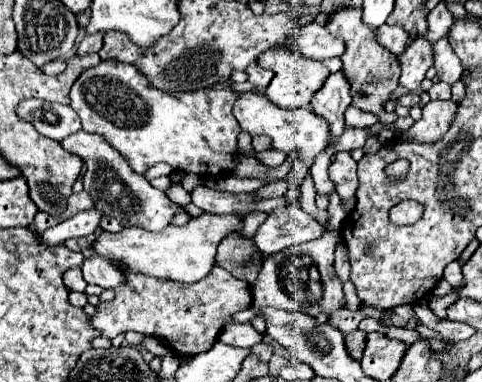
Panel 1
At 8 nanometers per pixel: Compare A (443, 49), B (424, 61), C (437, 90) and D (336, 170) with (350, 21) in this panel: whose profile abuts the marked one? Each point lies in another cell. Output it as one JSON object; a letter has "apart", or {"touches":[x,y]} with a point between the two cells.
{"A":"apart","B":{"touches":[399,71]},"C":"apart","D":"apart"}

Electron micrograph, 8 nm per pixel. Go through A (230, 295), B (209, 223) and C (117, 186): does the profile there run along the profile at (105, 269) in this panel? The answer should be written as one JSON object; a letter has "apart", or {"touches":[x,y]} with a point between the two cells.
{"A":{"touches":[122,284]},"B":{"touches":[110,263]},"C":"apart"}

